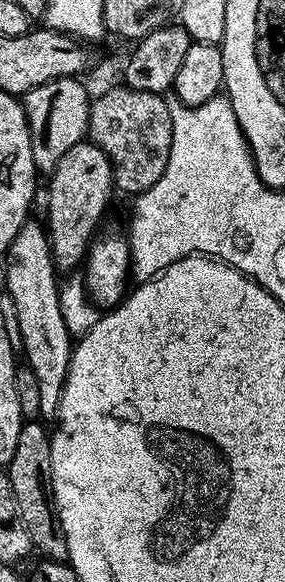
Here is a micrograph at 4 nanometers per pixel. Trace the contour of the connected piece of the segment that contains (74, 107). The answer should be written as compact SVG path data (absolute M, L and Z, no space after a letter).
M59 77L23 94L22 104L32 136L34 163L41 174L51 175L58 159L62 159L74 143L88 137L91 104L88 89L82 82L75 77Z

